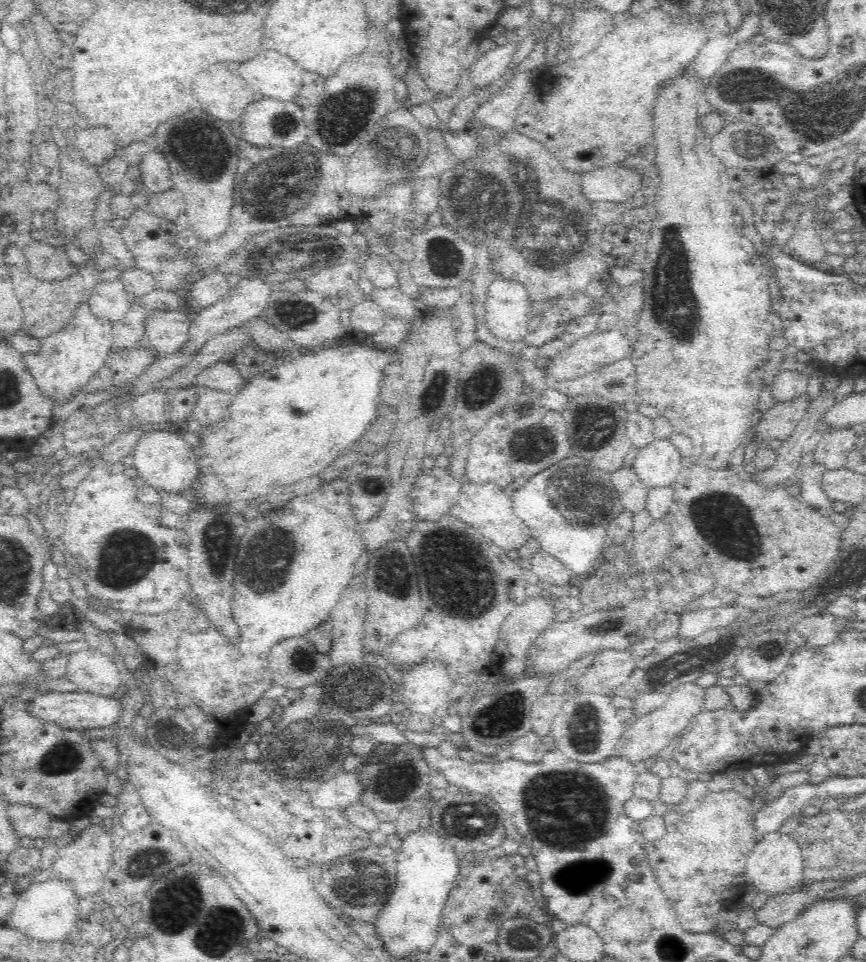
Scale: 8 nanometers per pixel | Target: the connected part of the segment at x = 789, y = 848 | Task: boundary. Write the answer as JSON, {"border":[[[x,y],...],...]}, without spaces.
{"border":[[[772,832],[757,841],[751,856],[747,859],[746,875],[748,882],[758,889],[758,893],[768,898],[791,894],[794,888],[804,888],[804,860],[799,846],[790,834]]]}

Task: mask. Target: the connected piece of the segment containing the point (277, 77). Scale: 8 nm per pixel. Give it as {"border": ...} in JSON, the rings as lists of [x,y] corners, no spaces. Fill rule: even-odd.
{"border":[[[266,50],[254,60],[240,66],[240,76],[250,80],[250,84],[264,96],[292,102],[302,86],[302,68],[296,66],[288,56]],[[256,80],[272,80],[274,84],[256,84]]]}

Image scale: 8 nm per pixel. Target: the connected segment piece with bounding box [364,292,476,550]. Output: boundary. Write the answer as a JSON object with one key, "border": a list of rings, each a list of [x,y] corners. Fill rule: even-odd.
{"border":[[[464,292],[451,308],[456,312],[451,316],[436,316],[429,314],[428,320],[422,322],[416,330],[410,332],[410,336],[398,344],[398,352],[404,354],[402,358],[402,378],[406,382],[406,394],[400,398],[398,406],[398,424],[390,438],[390,446],[386,446],[388,453],[387,469],[391,474],[391,487],[384,501],[382,510],[364,526],[364,540],[368,550],[378,550],[388,540],[400,540],[407,536],[418,522],[415,516],[411,490],[416,478],[423,468],[422,460],[427,456],[426,436],[430,434],[432,426],[438,424],[442,418],[446,418],[454,410],[456,390],[460,381],[463,350],[458,344],[458,326],[464,326],[466,334],[470,334],[470,328],[476,326],[476,314],[472,306],[472,296]],[[444,318],[444,320],[440,320]],[[458,318],[458,322],[456,322]]]}

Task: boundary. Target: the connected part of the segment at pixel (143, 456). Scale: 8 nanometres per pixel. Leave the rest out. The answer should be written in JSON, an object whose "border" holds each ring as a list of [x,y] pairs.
{"border":[[[154,430],[148,432],[143,440],[135,447],[134,464],[138,468],[138,474],[154,488],[164,490],[168,494],[184,494],[194,490],[196,480],[200,476],[200,466],[198,466],[198,458],[192,452],[192,446],[180,436],[180,430],[171,431]]]}

